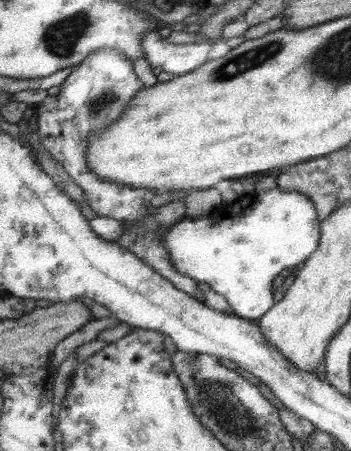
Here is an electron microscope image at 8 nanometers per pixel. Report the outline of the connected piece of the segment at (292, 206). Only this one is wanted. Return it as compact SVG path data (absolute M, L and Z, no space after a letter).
M275 187L264 193L254 193L240 197L232 204L208 217L185 218L166 231L163 247L168 251L172 266L180 274L186 274L199 281L202 287L219 292L227 298L233 314L249 321L257 321L270 312L274 304L274 292L270 292L270 282L282 272L304 263L319 248L322 238L322 220L315 204L307 195L296 191L282 191Z

